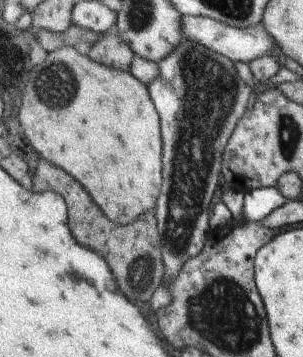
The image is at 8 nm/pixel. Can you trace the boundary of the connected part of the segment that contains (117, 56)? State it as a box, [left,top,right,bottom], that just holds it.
[89,34,134,72]

